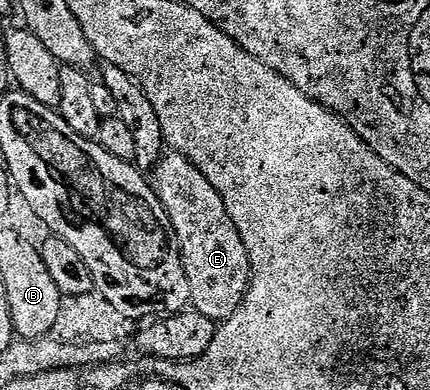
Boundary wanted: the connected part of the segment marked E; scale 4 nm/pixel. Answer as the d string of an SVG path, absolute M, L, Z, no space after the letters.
M178 153L164 154L155 164L149 182L169 217L179 243L185 277L189 281L190 306L215 320L216 324L226 323L233 313L237 313L247 296L251 262L245 241L241 241L241 233L237 233L237 225L233 225L229 209L225 209L225 201L221 201L221 193L209 185L205 173L201 173L197 165Z

